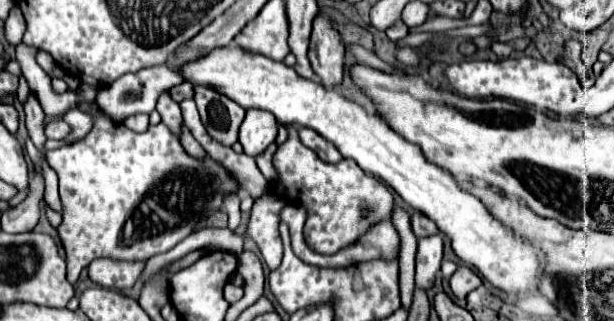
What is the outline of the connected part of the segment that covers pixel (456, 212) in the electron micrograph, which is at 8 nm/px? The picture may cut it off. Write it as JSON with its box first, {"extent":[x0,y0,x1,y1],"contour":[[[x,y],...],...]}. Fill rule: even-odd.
{"extent":[177,45,541,293],"contour":[[[237,45],[211,49],[205,57],[197,57],[197,61],[181,65],[177,73],[193,85],[207,85],[221,91],[221,95],[233,99],[243,109],[263,109],[273,113],[279,123],[315,129],[319,135],[329,139],[343,157],[357,161],[365,173],[371,173],[393,187],[409,207],[435,221],[439,231],[451,237],[455,255],[463,263],[475,267],[491,285],[503,289],[505,293],[521,293],[537,285],[541,259],[535,247],[521,241],[513,235],[513,231],[489,215],[477,197],[459,189],[457,179],[429,163],[417,145],[405,141],[377,115],[345,99],[341,91],[325,89],[321,83],[299,77],[281,61],[245,51]]]}

